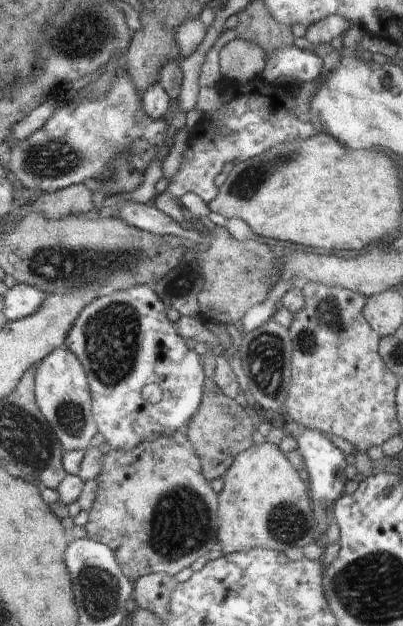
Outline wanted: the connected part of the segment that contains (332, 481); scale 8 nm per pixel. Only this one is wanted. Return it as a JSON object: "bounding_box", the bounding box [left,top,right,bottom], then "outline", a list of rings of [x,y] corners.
{"bounding_box":[296,428,348,513],"outline":[[[316,428],[301,429],[296,441],[304,467],[307,468],[309,474],[309,482],[311,482],[310,495],[313,503],[317,503],[320,499],[325,500],[330,513],[331,505],[343,495],[348,481],[345,473],[345,468],[348,466],[346,455],[335,447],[327,435]]]}

